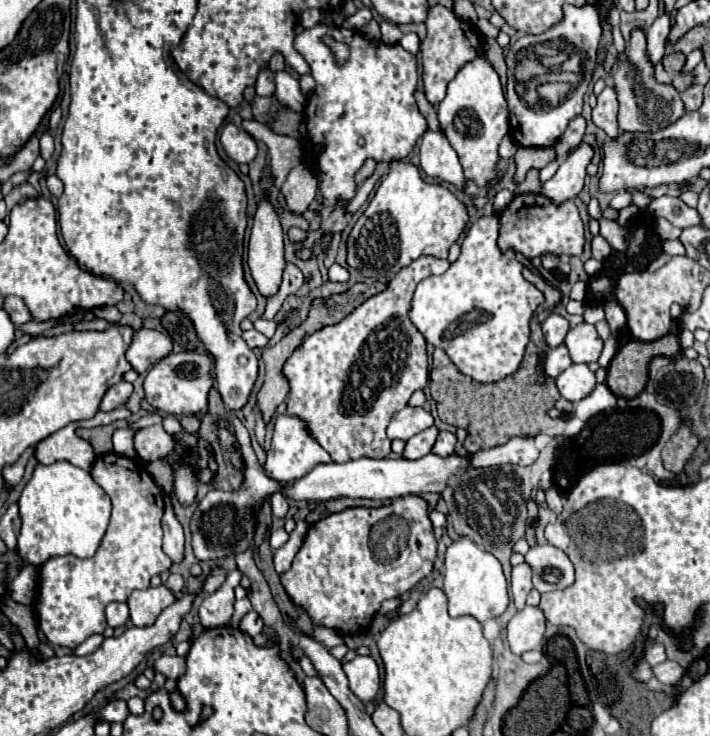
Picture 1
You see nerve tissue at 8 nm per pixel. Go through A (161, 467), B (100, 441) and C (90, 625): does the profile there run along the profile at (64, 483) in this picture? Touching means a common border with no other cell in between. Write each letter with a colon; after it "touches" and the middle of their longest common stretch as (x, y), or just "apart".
A: apart
B: apart
C: touches (104, 532)

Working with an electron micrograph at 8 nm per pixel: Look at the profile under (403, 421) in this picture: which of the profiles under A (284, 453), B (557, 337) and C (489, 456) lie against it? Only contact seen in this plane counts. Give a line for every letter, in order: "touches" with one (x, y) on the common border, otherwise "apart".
A: apart
B: apart
C: apart

